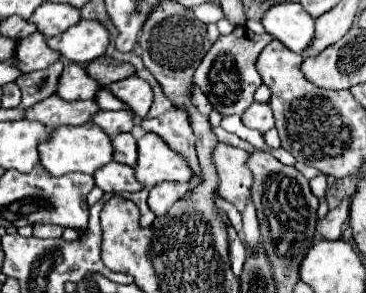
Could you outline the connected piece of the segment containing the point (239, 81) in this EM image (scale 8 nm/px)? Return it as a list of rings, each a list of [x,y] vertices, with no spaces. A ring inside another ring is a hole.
[[[236,27],[230,35],[220,35],[220,39],[204,55],[202,63],[194,73],[194,83],[202,89],[202,93],[220,115],[242,117],[244,111],[254,103],[254,91],[262,83],[256,71],[256,59],[270,41],[272,35],[268,33],[254,35],[248,27]]]

